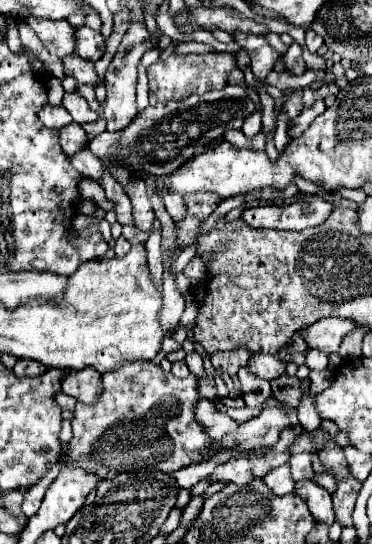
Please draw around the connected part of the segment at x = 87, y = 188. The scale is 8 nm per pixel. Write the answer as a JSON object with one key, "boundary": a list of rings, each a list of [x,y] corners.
{"boundary":[[[84,179],[80,183],[80,193],[84,199],[92,199],[94,203],[98,203],[104,211],[112,209],[112,201],[106,199],[106,195],[102,187],[92,179]]]}

